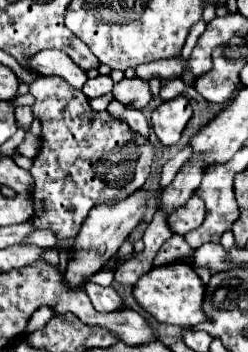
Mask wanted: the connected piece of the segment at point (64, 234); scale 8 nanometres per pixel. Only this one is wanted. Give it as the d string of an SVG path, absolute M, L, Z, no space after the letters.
M55 75L37 77L29 85L29 93L35 97L31 111L35 115L35 107L37 107L37 119L41 121L41 149L29 169L35 181L31 193L35 213L31 217L31 223L37 229L49 227L57 235L57 239L63 241L77 235L81 223L85 221L87 213L93 207L103 203L105 205L117 203L127 195L131 195L133 191L141 189L151 173L155 149L145 137L135 133L125 121L112 117L107 111L100 113L93 111L89 99L81 90L71 87L69 83L63 83L63 79Z

